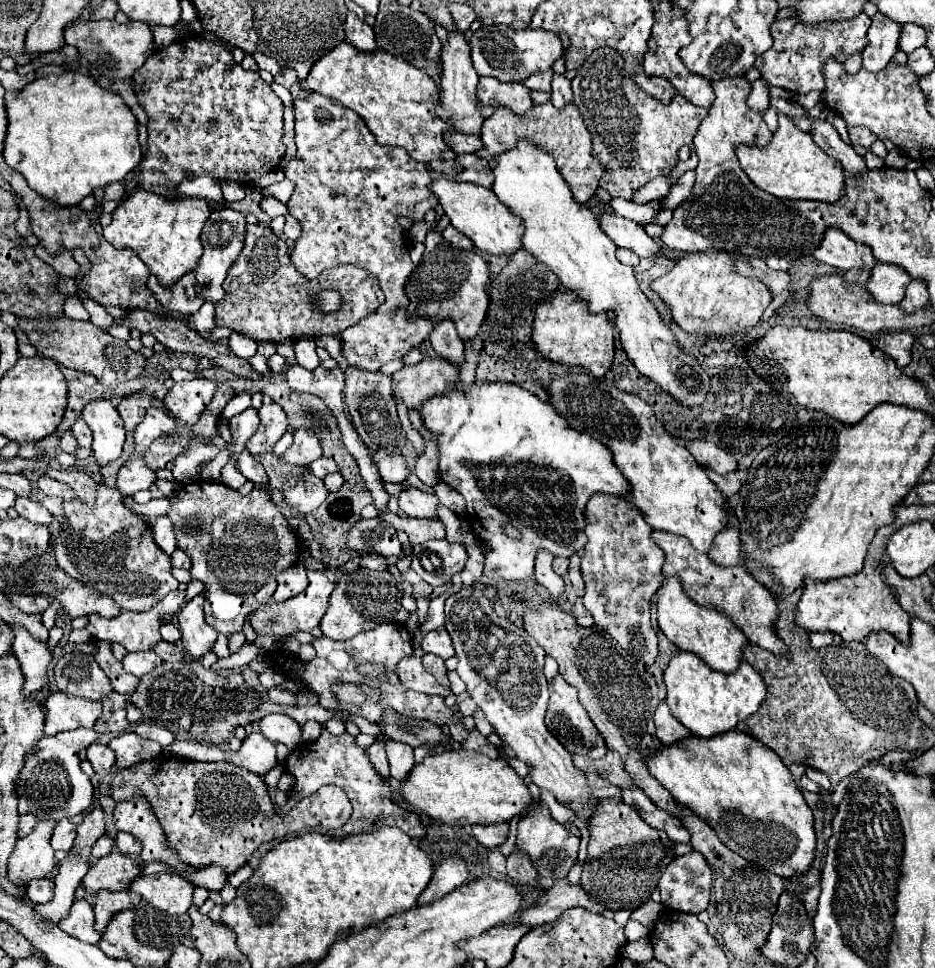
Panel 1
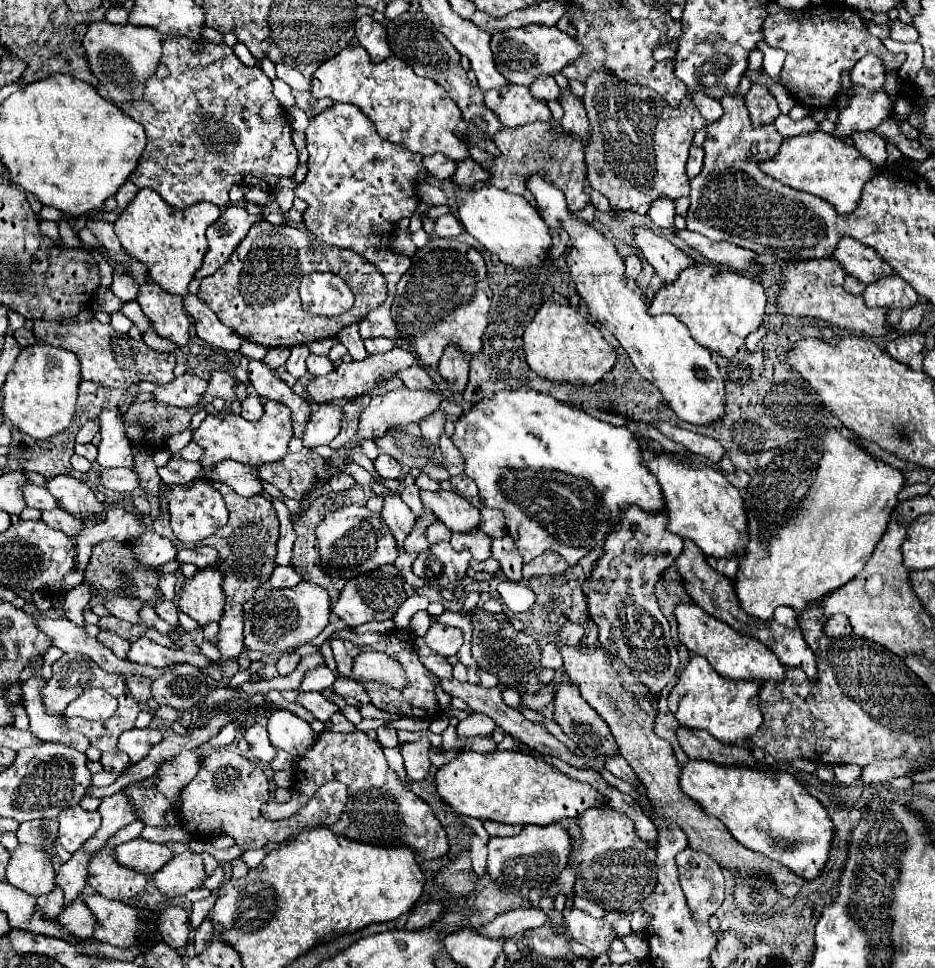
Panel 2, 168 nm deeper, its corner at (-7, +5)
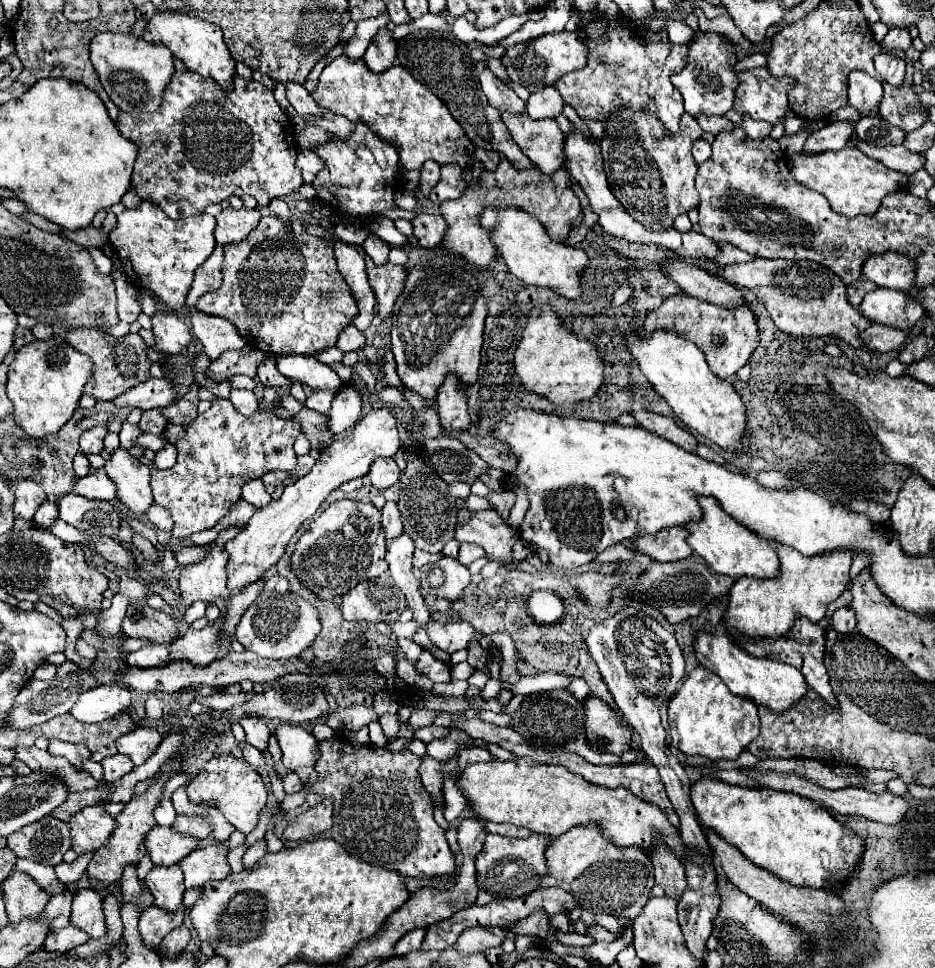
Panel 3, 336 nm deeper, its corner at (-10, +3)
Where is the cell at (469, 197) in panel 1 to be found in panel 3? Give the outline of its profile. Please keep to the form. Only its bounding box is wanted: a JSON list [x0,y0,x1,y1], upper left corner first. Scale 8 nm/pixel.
[480,206,588,298]

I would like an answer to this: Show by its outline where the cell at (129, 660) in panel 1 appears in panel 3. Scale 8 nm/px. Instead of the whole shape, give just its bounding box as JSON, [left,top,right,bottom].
[126,644,170,668]

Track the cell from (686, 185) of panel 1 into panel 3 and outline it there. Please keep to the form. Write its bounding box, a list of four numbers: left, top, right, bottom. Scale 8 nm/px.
[692,138,710,166]

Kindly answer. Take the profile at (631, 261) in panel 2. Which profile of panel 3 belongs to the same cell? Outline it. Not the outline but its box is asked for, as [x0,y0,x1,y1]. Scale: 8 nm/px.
[612,282,632,306]

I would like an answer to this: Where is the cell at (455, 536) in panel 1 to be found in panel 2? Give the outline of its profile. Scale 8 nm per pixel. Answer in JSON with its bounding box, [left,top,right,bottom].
[451,528,492,562]

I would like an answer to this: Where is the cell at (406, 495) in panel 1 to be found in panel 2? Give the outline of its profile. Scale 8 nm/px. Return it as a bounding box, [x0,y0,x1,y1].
[421,490,481,534]

